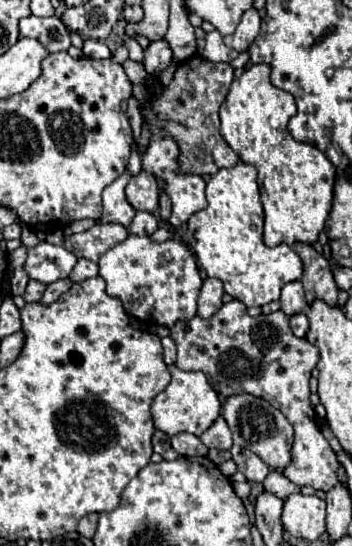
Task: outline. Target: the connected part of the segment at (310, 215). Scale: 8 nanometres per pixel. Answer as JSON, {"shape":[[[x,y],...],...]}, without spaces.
{"shape":[[[252,64],[240,78],[234,78],[228,98],[220,108],[220,132],[240,160],[258,170],[258,186],[266,214],[264,244],[310,244],[318,240],[330,214],[334,166],[316,146],[300,144],[290,136],[288,120],[296,114],[294,96],[274,88],[268,70],[268,64]]]}

